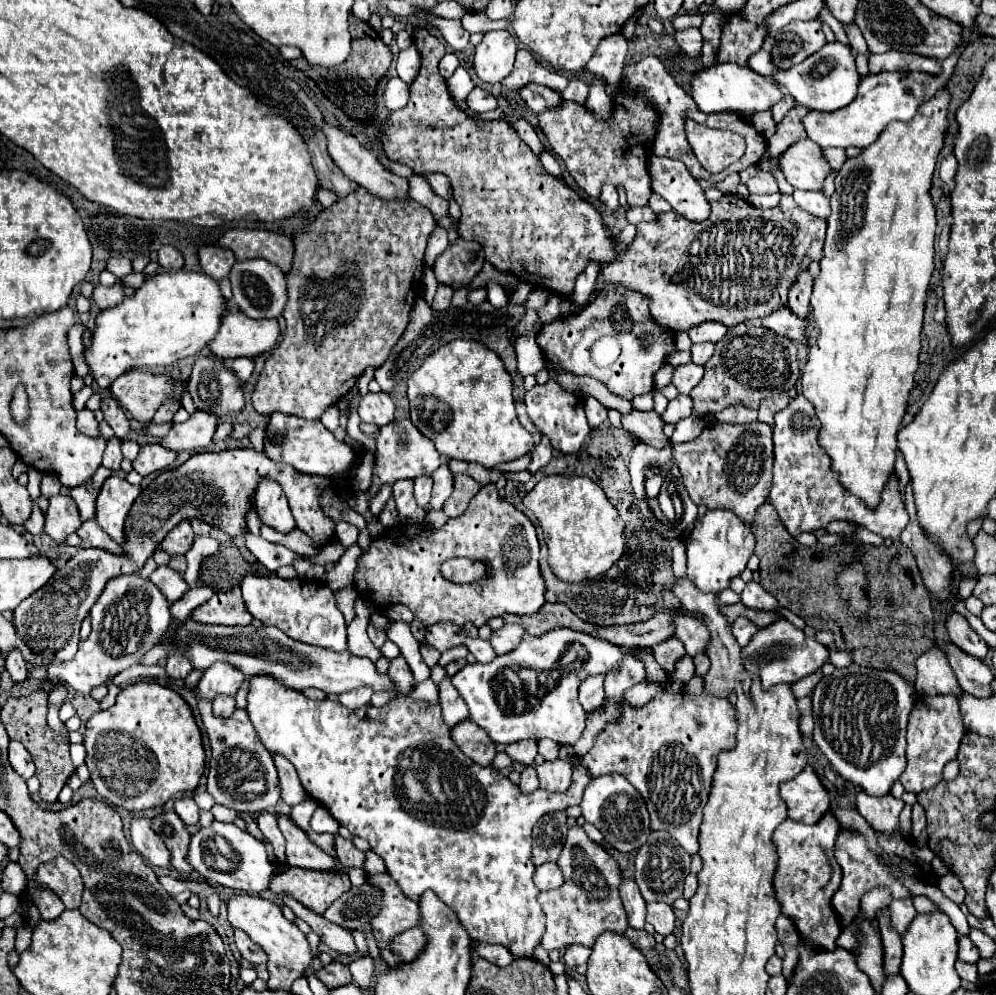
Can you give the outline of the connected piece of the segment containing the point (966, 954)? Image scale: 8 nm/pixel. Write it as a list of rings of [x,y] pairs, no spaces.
[[[960,937],[960,949],[958,949],[958,959],[960,961],[966,961],[966,963],[978,963],[980,959],[980,953],[978,949],[974,947],[974,943],[970,941],[970,937]]]

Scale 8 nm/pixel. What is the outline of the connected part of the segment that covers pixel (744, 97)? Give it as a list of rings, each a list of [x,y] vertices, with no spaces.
[[[718,63],[712,67],[700,69],[698,73],[694,73],[690,85],[692,85],[690,95],[696,101],[698,109],[704,113],[718,113],[724,109],[758,113],[758,111],[770,109],[774,103],[782,99],[782,93],[776,83],[772,83],[762,75],[756,75],[756,71],[752,71],[750,67],[740,67],[736,63],[722,63],[722,65]]]

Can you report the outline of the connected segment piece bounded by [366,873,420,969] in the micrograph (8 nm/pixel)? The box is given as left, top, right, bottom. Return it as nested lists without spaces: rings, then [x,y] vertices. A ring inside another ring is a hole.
[[[380,873],[380,875],[368,875],[366,881],[374,887],[374,889],[380,889],[384,893],[382,897],[382,907],[380,911],[372,917],[372,933],[374,933],[374,939],[378,943],[378,949],[380,949],[380,957],[384,959],[384,963],[390,967],[390,969],[396,969],[400,967],[404,961],[400,959],[400,955],[392,953],[388,949],[388,943],[404,933],[406,929],[410,927],[416,927],[420,925],[420,911],[418,911],[418,903],[412,903],[410,899],[406,899],[402,895],[402,891],[398,889],[396,881],[390,879],[388,873]]]

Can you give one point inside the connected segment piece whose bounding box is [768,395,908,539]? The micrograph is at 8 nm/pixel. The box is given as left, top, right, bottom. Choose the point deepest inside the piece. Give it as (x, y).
(805, 493)

